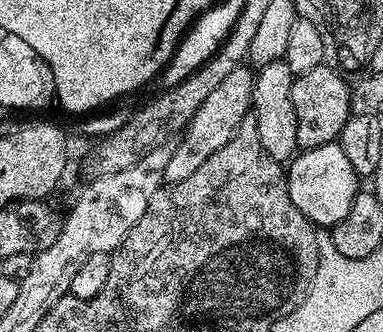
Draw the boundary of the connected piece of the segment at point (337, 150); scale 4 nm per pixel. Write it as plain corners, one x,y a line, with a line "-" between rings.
340,141
302,149
288,163
286,178
292,203
309,222
319,228
331,228
343,220
351,208
351,200
361,188
360,177
352,167
351,160
344,155

